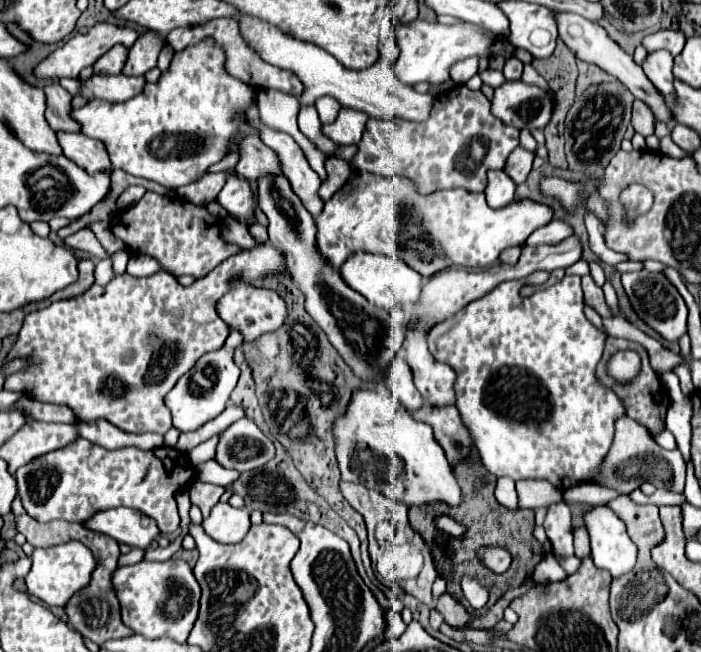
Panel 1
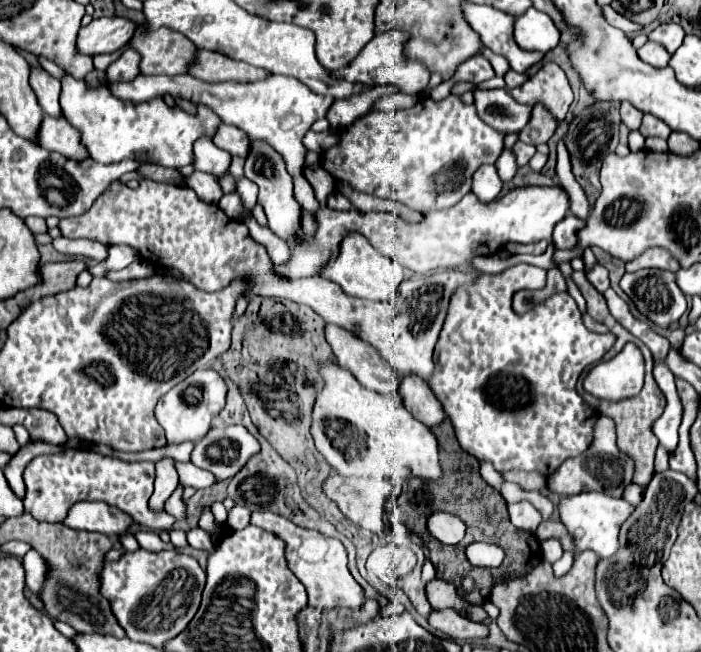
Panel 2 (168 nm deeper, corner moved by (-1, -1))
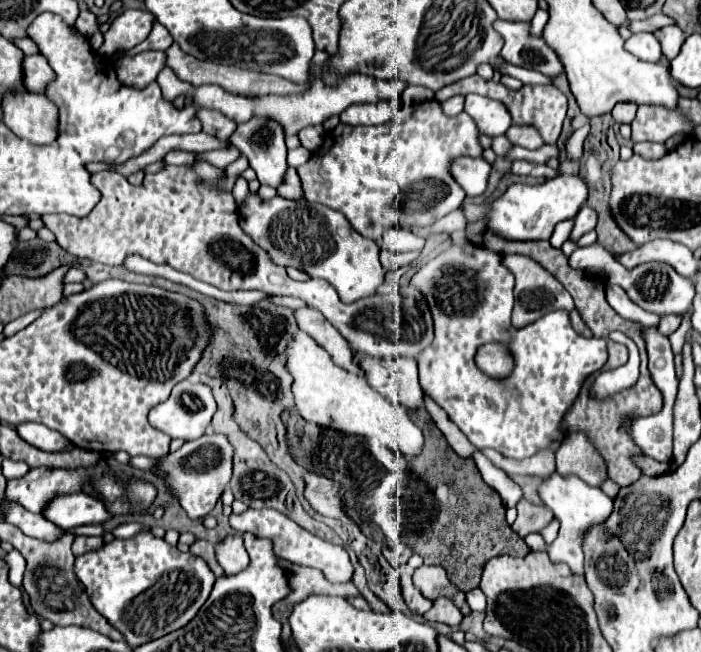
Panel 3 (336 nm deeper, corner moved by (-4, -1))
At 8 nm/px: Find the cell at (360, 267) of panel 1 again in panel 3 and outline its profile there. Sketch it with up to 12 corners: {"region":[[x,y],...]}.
{"region":[[250,193],[240,227],[344,303],[384,283],[378,245],[340,211]]}

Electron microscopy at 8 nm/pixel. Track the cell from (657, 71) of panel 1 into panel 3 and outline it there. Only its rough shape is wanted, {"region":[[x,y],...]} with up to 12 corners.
{"region":[[636,33],[624,49],[642,61],[656,63],[662,55],[652,33]]}

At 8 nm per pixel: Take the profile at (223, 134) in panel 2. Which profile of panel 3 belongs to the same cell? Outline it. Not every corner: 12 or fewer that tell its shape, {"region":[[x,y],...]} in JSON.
{"region":[[198,109],[204,133],[230,139],[236,123],[214,109]]}

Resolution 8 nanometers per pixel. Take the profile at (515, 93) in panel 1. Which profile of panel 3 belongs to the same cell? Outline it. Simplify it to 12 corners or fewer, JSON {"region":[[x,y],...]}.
{"region":[[482,95],[464,97],[464,113],[488,135],[512,125],[508,109]]}

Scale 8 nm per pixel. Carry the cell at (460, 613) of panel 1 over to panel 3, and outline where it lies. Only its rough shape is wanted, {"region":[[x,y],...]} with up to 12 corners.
{"region":[[422,565],[412,583],[430,601],[458,589],[440,565]]}

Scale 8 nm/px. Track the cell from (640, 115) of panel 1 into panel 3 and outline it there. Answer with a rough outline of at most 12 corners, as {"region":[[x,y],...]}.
{"region":[[622,101],[612,109],[618,123],[632,123],[636,105]]}

